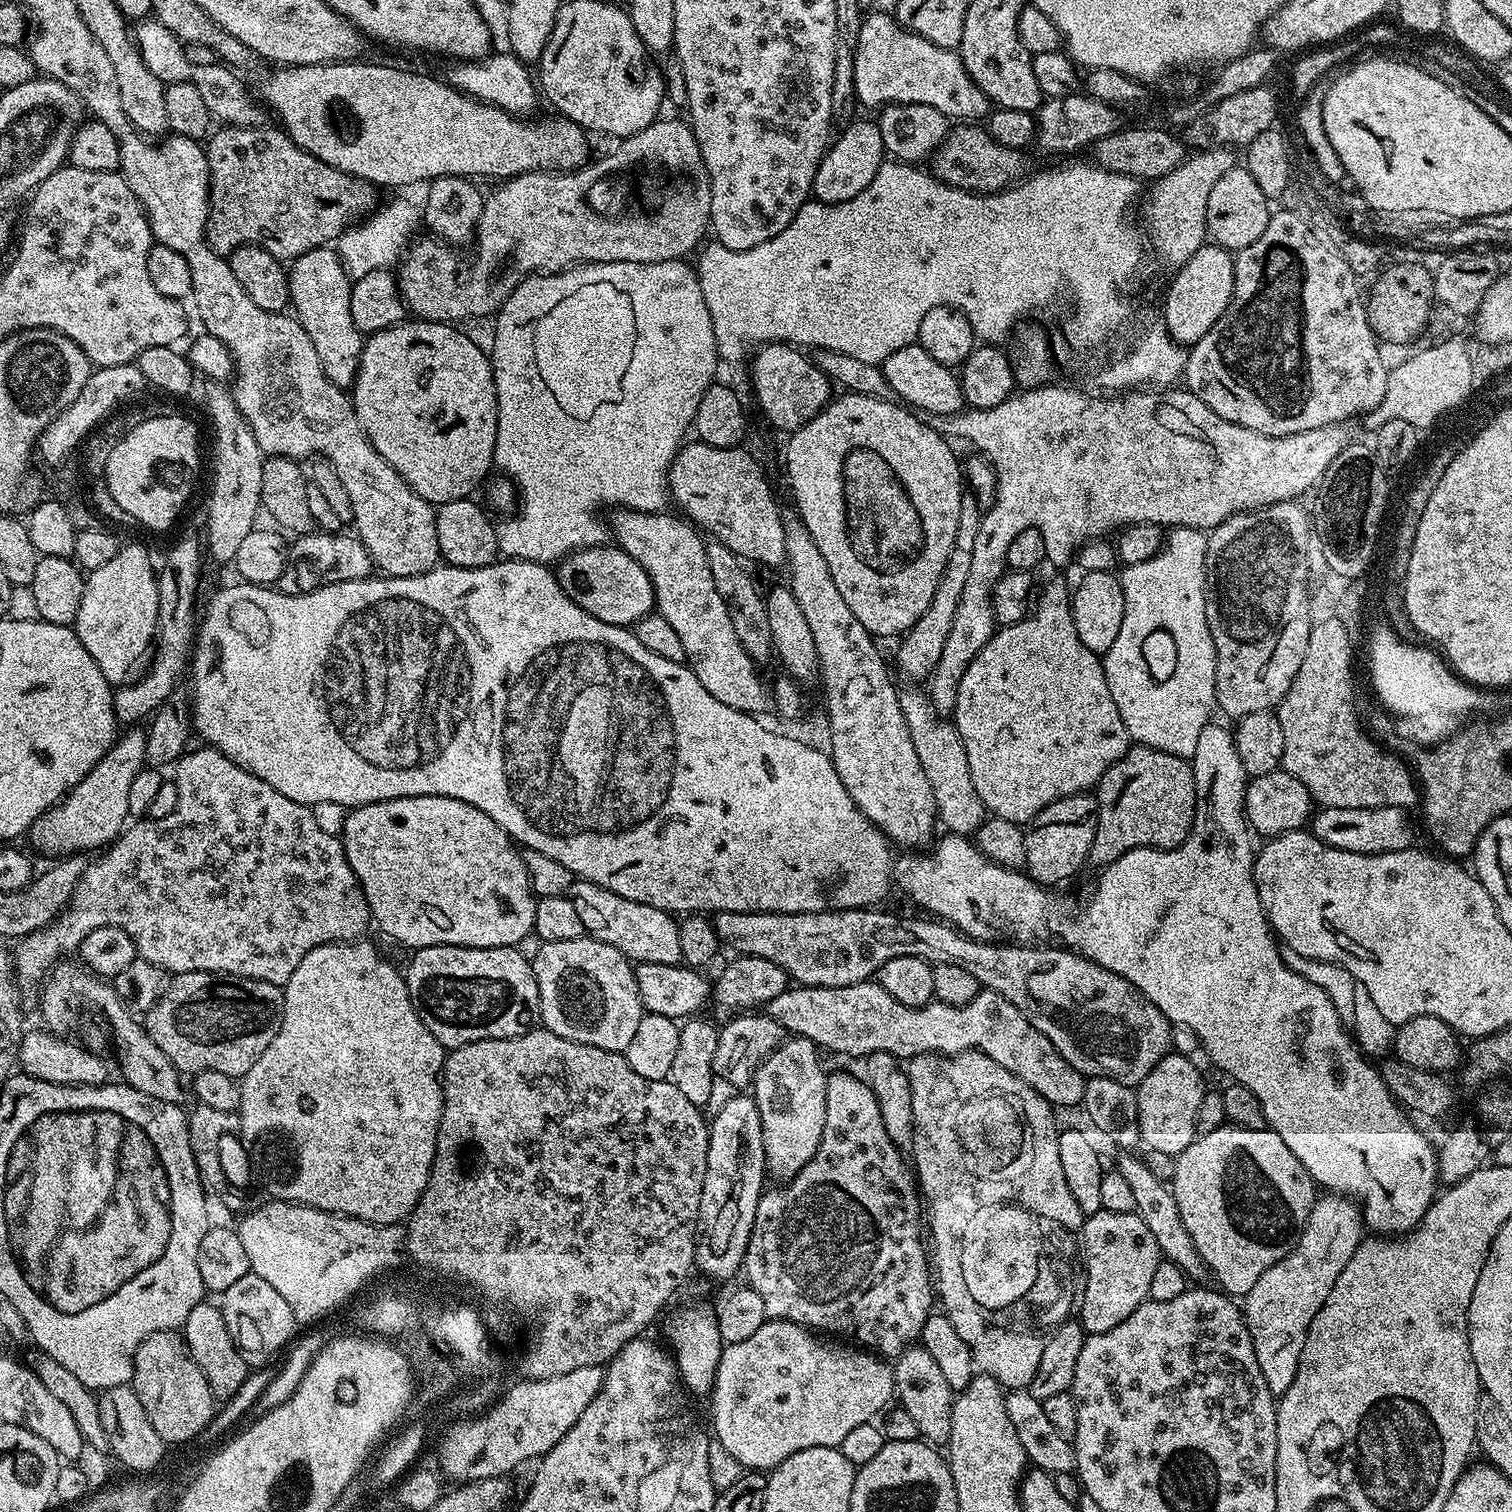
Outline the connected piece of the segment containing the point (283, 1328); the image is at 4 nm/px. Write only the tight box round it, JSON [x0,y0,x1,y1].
[218,1272,298,1368]

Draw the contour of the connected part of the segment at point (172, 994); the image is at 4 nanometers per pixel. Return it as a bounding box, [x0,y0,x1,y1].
[143,972,284,1078]

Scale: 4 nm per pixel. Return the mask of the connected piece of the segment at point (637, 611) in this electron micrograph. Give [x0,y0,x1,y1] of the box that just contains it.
[555,546,656,626]

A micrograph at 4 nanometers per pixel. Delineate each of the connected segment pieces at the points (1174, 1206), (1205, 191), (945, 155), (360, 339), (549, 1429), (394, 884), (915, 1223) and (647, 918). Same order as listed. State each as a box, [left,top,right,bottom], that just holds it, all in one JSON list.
[[1118,1154,1209,1281],[1139,147,1238,266],[930,122,1025,192],[287,246,365,389],[439,1366,604,1482],[342,796,537,950],[742,1072,934,1358],[566,878,682,964]]

